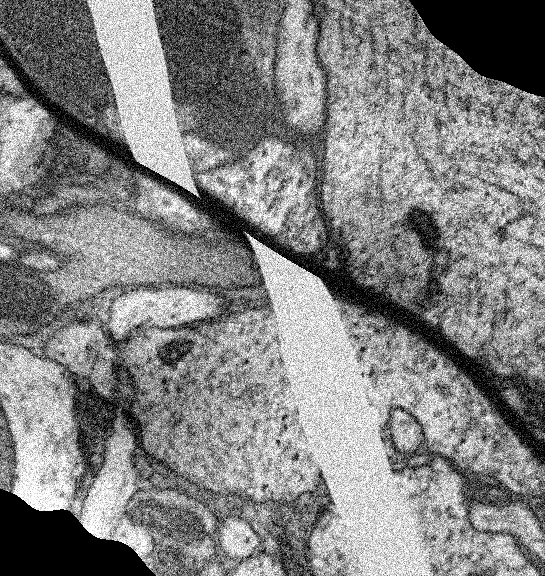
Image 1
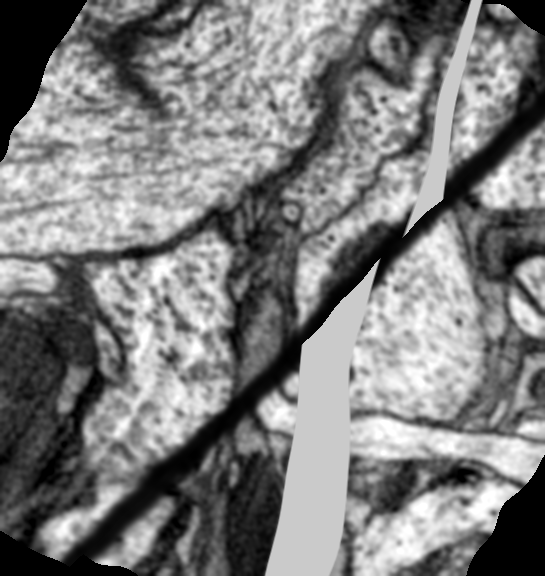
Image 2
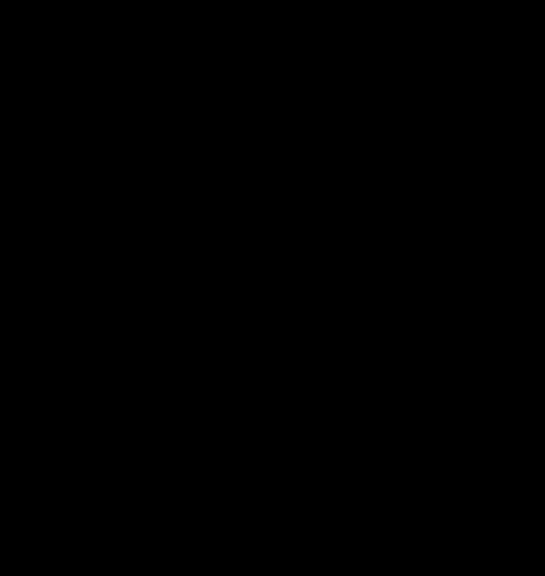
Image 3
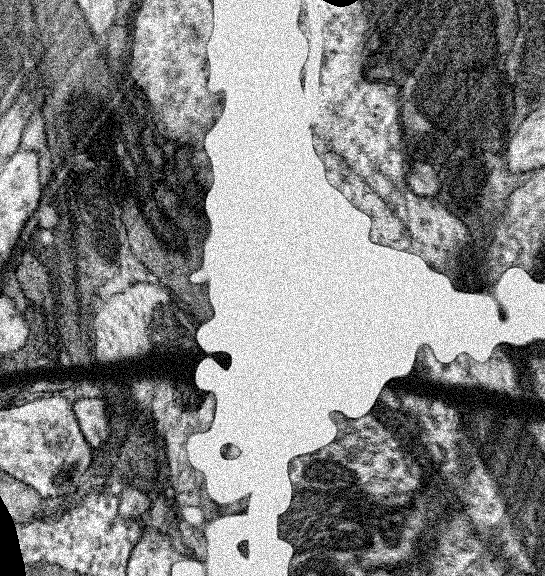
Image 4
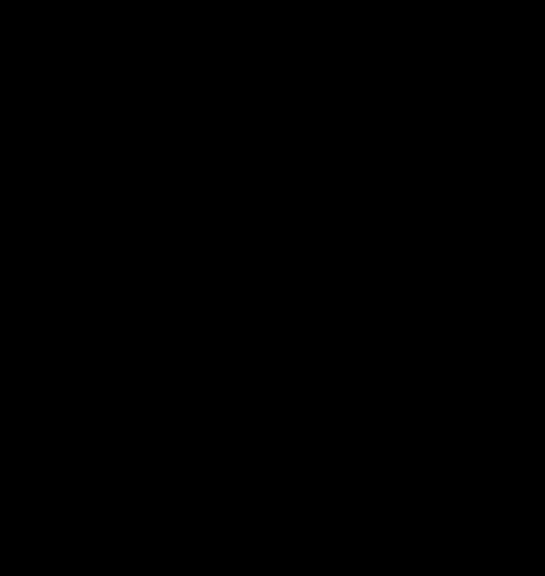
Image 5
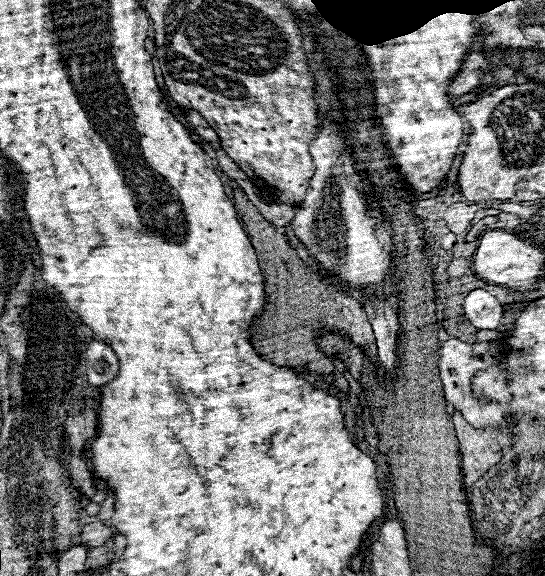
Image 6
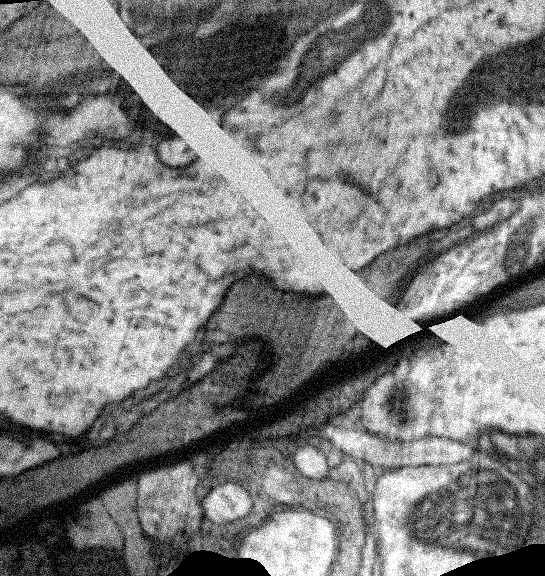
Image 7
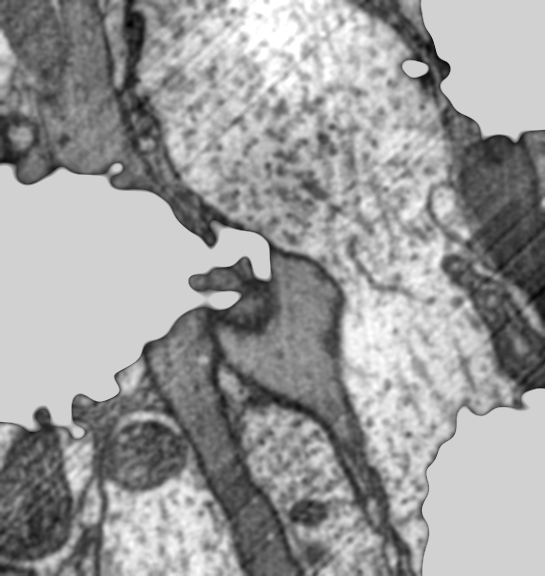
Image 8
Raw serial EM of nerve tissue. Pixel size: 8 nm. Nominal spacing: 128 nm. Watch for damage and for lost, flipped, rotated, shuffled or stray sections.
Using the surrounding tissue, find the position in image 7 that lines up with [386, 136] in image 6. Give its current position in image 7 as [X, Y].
[417, 368]

